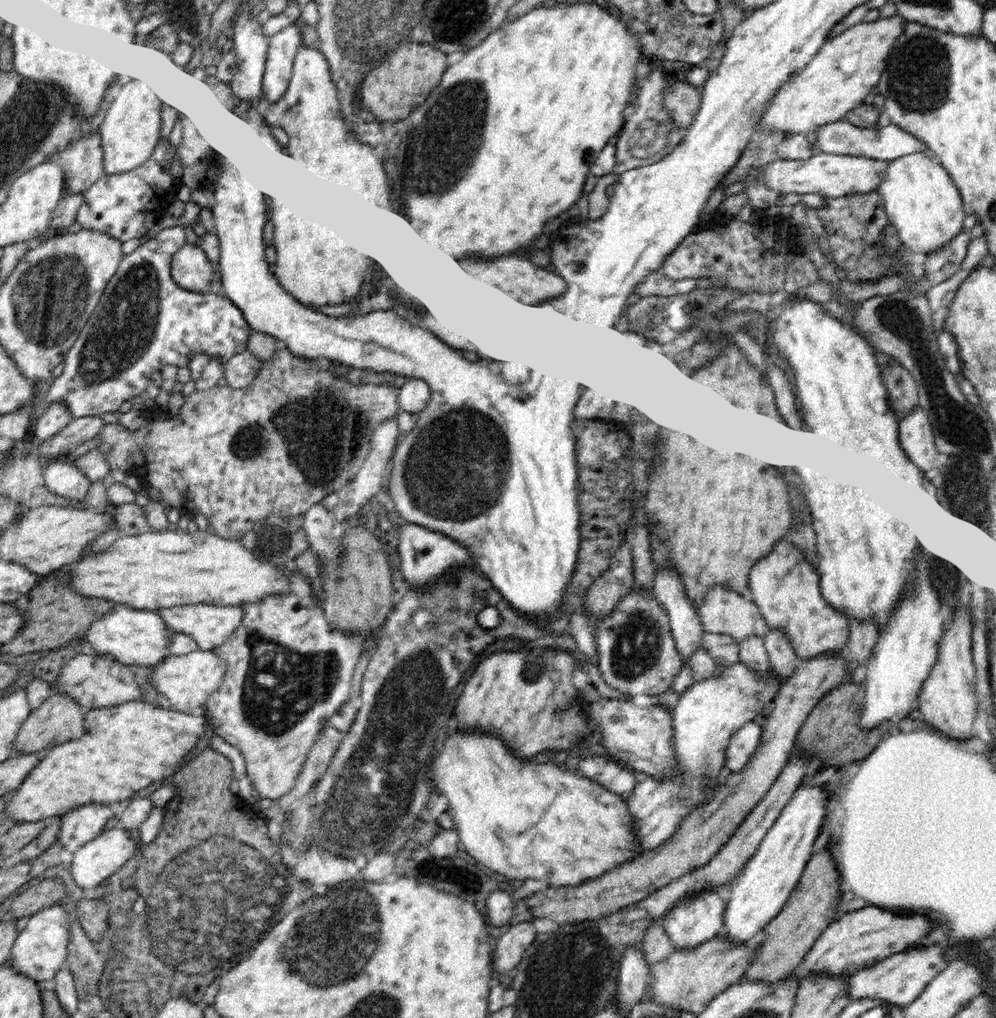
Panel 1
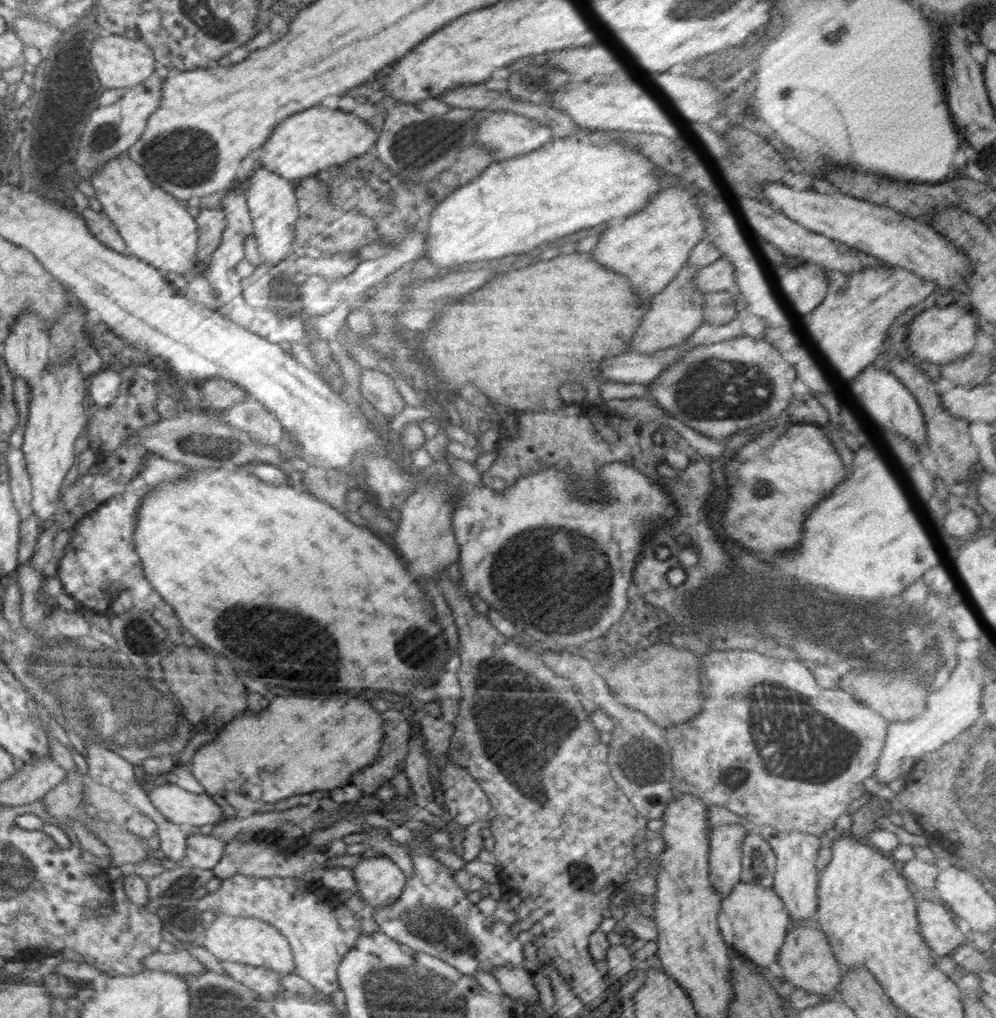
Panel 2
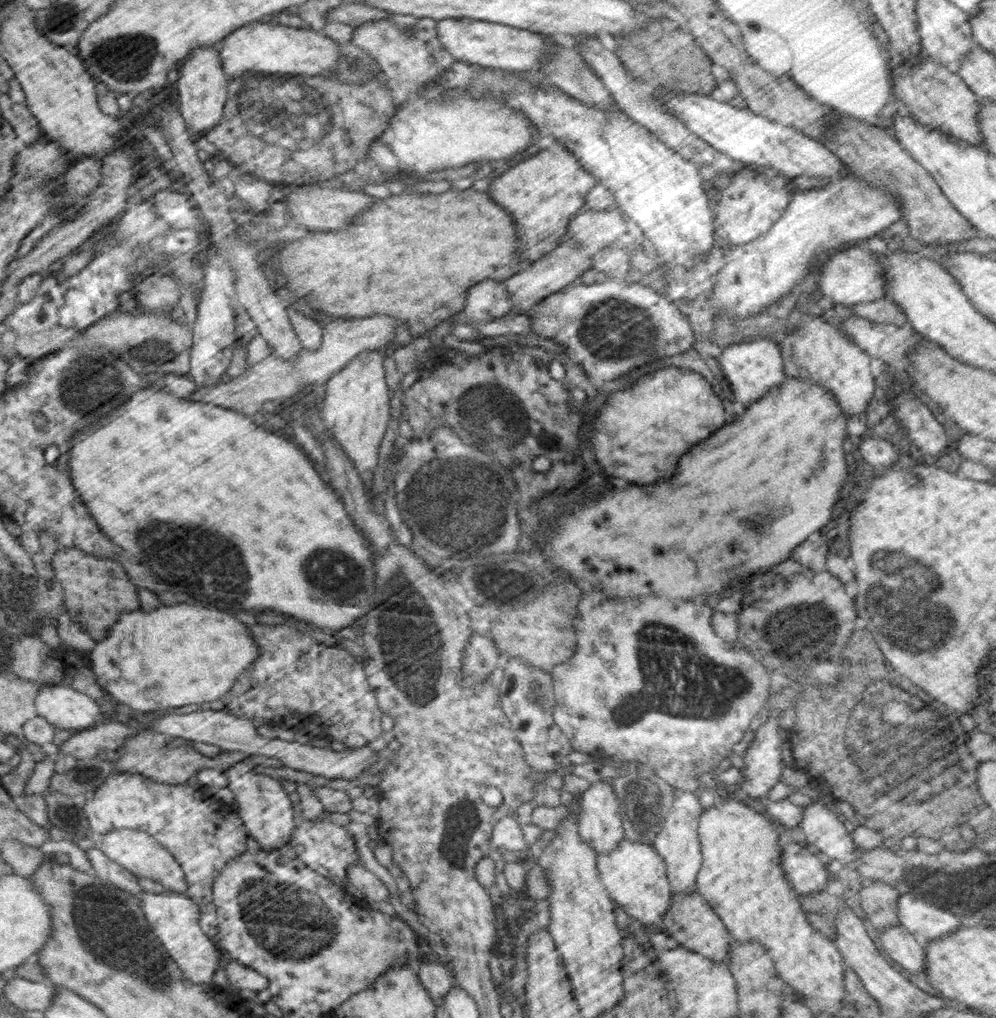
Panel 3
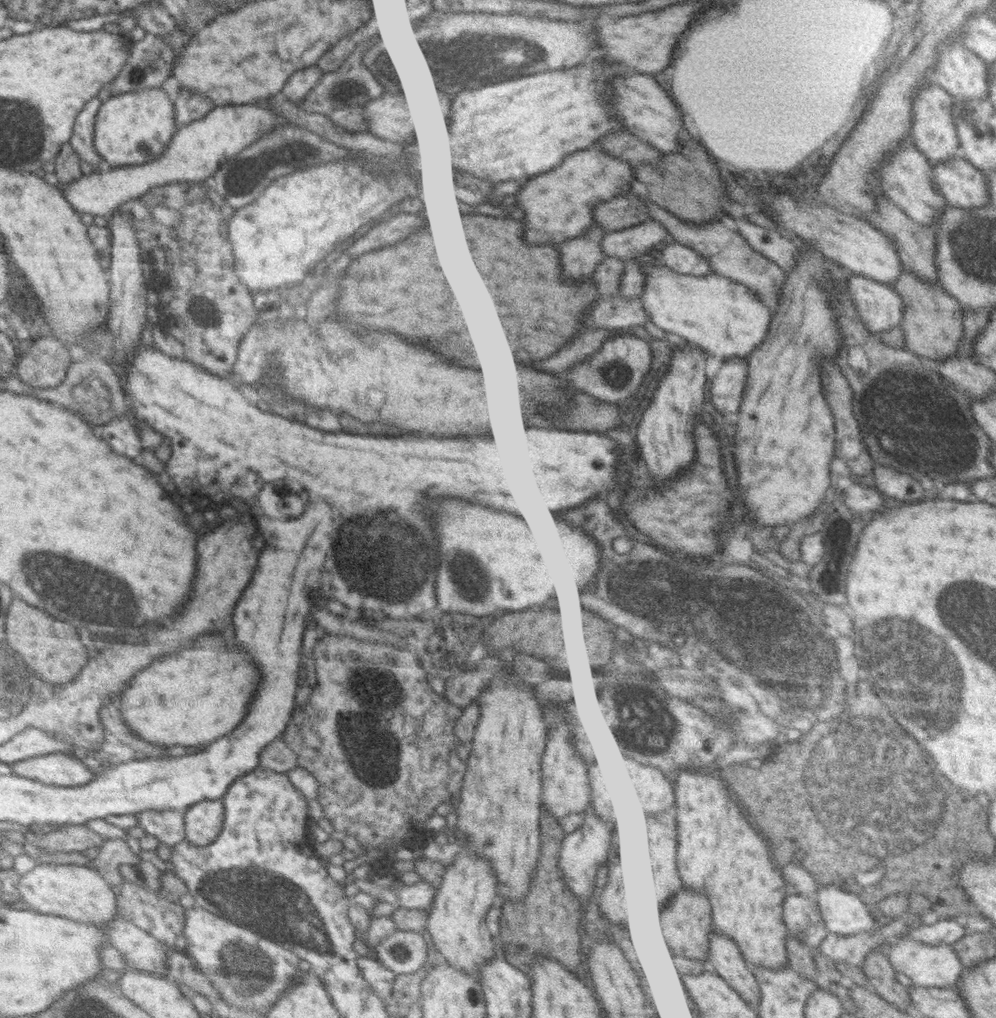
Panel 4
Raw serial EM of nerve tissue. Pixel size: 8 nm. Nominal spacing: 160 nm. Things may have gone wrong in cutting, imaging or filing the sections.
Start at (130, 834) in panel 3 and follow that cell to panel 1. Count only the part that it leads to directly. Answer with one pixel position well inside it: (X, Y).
(129, 135)

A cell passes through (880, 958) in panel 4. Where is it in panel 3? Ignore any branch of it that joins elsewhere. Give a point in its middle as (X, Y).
(879, 903)

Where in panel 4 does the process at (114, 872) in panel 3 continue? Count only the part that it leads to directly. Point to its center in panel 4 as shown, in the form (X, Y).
(142, 952)

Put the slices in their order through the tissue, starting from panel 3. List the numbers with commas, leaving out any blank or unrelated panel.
3, 2, 1, 4

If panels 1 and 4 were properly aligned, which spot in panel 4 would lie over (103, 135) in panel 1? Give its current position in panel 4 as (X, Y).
(81, 924)

